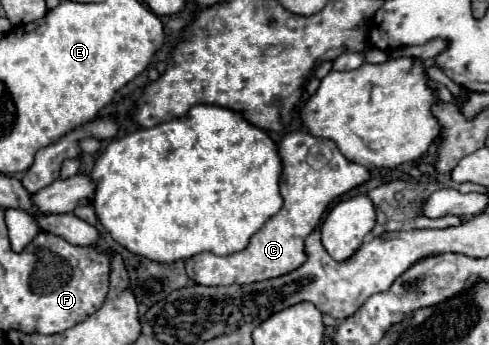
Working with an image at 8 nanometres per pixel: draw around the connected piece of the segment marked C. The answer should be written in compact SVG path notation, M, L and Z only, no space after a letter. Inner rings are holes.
M306 129L288 133L280 143L282 157L282 177L280 193L284 197L282 209L270 217L264 227L252 235L248 247L240 253L218 257L214 253L198 253L186 261L186 273L192 281L200 285L246 285L254 281L264 281L280 277L298 269L306 261L304 239L320 225L326 207L340 195L352 191L370 179L370 171L364 165L348 161L332 139L314 137Z

